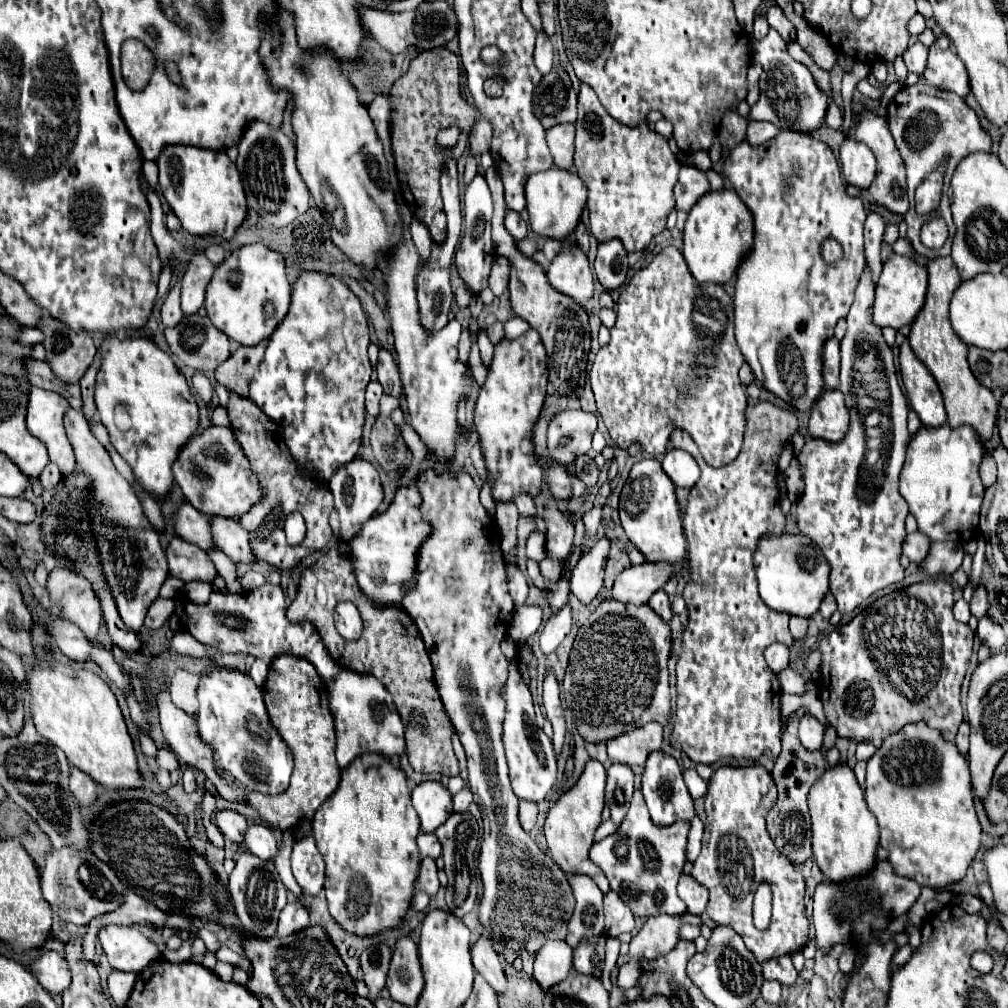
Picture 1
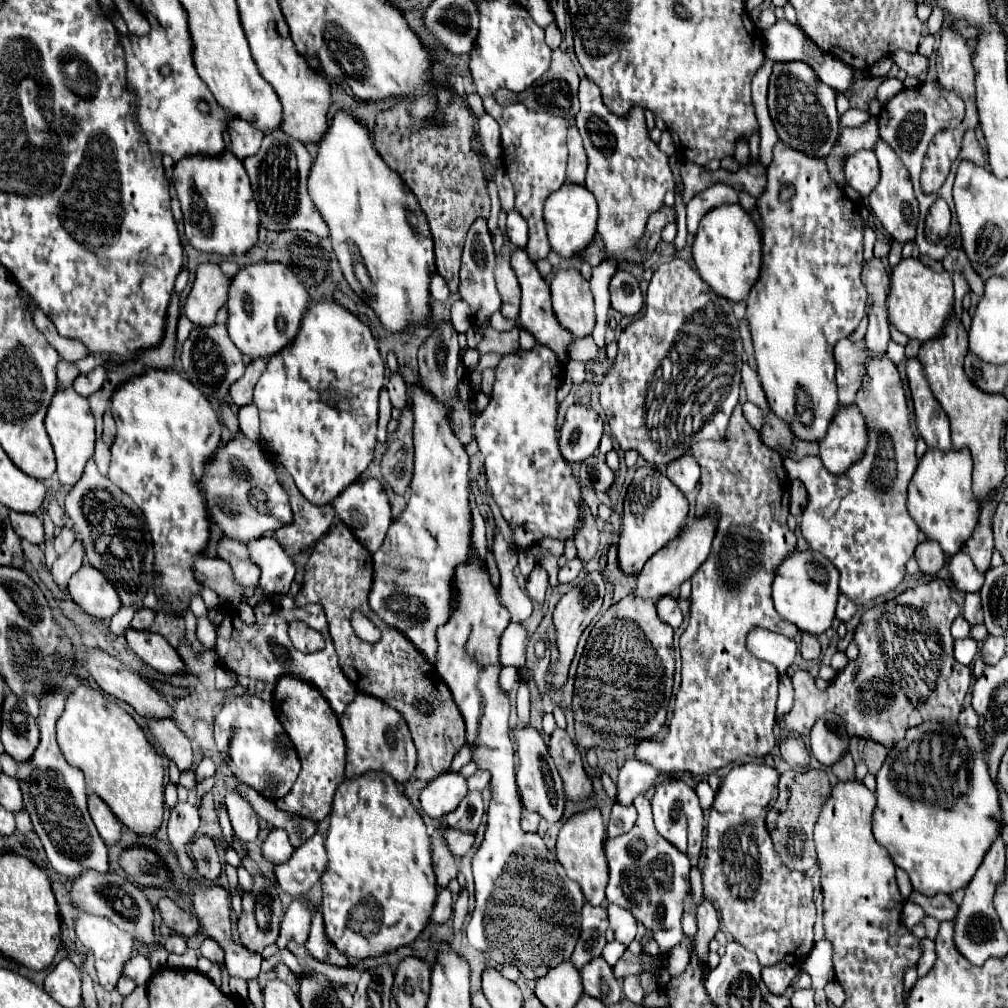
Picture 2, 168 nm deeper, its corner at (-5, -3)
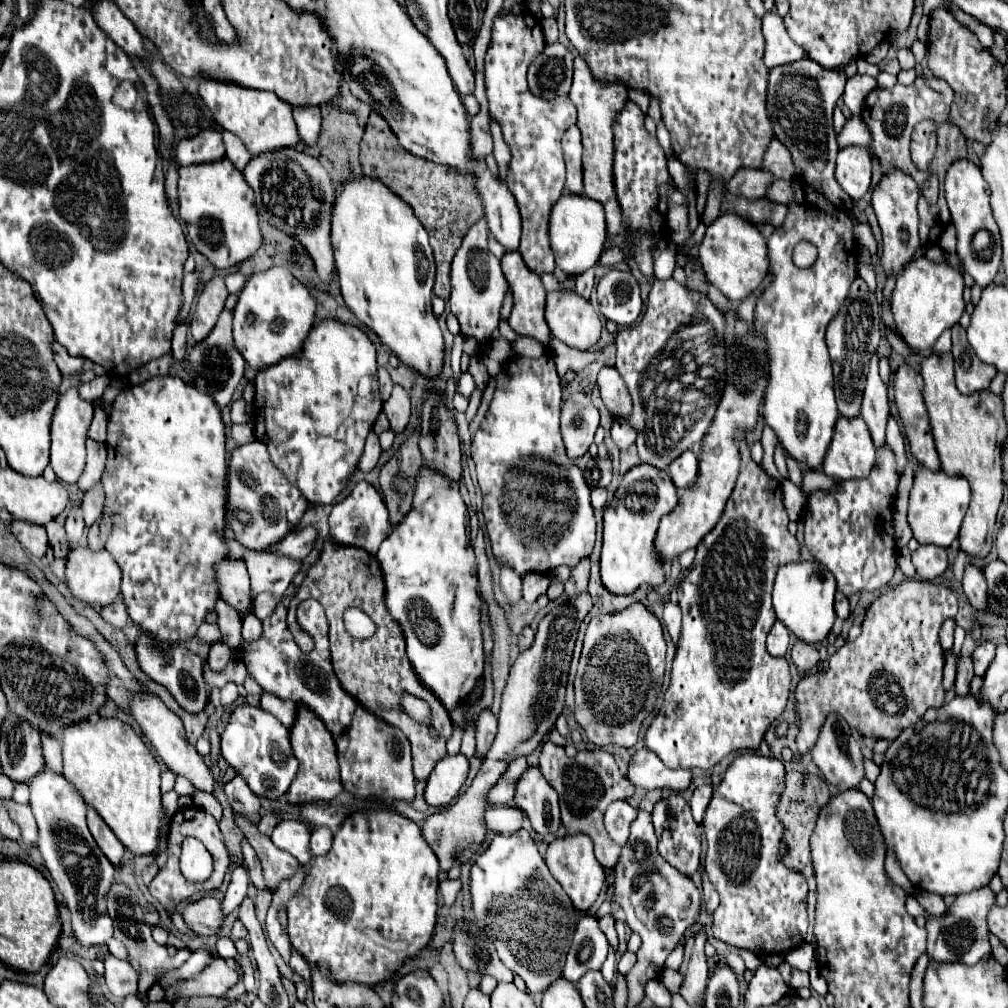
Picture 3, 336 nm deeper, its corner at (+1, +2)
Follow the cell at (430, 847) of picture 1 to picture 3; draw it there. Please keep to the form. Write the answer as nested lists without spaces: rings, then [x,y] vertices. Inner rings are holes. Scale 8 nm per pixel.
[[[489,808],[485,812],[485,826],[493,832],[503,832],[503,834],[511,834],[517,832],[523,826],[525,814],[519,808]]]

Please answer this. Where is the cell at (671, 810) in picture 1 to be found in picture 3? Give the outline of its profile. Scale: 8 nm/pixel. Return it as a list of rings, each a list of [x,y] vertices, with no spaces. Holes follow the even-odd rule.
[[[671,792],[667,798],[661,798],[659,802],[655,802],[651,818],[653,818],[653,826],[655,826],[655,836],[659,840],[661,856],[667,862],[671,862],[673,866],[677,866],[677,870],[681,870],[687,876],[697,872],[699,854],[701,854],[701,828],[693,820],[689,802],[683,796]]]

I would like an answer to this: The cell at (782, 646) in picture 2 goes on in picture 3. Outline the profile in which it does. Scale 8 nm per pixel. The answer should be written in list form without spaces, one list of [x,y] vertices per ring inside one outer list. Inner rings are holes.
[[[777,620],[767,636],[767,652],[771,656],[785,656],[789,648],[789,630]]]

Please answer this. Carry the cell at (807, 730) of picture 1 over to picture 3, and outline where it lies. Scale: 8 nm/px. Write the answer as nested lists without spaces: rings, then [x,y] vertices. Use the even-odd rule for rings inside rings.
[[[831,712],[819,732],[819,738],[815,742],[815,746],[811,748],[811,758],[817,764],[817,768],[821,770],[821,774],[825,776],[825,780],[833,786],[837,786],[839,790],[849,790],[849,788],[857,788],[861,778],[863,778],[863,754],[861,748],[857,744],[857,740],[851,736],[851,728],[845,722],[845,718],[841,718],[837,712]]]

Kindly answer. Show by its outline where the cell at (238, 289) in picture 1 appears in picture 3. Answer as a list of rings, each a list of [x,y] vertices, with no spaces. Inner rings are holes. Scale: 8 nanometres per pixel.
[[[273,266],[265,272],[251,274],[239,292],[237,306],[233,308],[233,340],[245,362],[261,370],[285,356],[299,354],[313,326],[313,318],[315,300],[309,290],[287,268]]]

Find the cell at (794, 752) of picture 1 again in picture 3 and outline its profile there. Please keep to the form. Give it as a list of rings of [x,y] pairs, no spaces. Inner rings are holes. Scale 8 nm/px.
[[[795,770],[785,774],[785,788],[781,792],[777,804],[777,820],[783,824],[783,840],[779,846],[779,856],[785,866],[793,870],[803,870],[805,864],[811,860],[809,852],[809,836],[813,832],[817,814],[821,806],[828,804],[831,799],[827,783],[814,775],[799,774]]]

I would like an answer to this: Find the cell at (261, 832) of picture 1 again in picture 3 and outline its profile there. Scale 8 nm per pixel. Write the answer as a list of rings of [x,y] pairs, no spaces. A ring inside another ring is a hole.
[[[281,820],[273,834],[271,834],[271,840],[277,848],[281,850],[287,850],[289,854],[293,854],[299,862],[307,864],[309,862],[309,836],[311,836],[311,830],[299,822],[299,820]]]

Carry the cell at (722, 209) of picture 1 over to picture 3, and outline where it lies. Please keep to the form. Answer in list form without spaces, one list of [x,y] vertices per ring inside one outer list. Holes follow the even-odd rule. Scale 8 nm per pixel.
[[[723,212],[707,226],[705,238],[699,244],[699,258],[707,280],[733,302],[749,296],[763,282],[769,268],[767,244],[761,232],[745,218],[729,212]]]

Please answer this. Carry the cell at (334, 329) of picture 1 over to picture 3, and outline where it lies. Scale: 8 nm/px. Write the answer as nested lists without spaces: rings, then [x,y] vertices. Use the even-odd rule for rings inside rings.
[[[321,320],[313,326],[313,330],[309,332],[309,338],[301,350],[301,354],[297,356],[289,356],[283,358],[281,362],[267,366],[265,370],[259,370],[255,376],[255,400],[253,400],[253,414],[255,414],[255,438],[263,440],[269,448],[271,454],[271,462],[281,470],[283,478],[287,478],[287,482],[291,482],[297,490],[301,490],[301,494],[311,502],[311,504],[331,504],[339,492],[347,486],[349,478],[355,474],[359,458],[363,454],[363,446],[367,440],[369,430],[373,428],[377,416],[381,412],[381,398],[379,398],[379,382],[377,382],[377,354],[375,354],[375,344],[369,340],[369,336],[365,332],[361,332],[359,328],[351,326],[351,324],[343,324],[339,320]]]

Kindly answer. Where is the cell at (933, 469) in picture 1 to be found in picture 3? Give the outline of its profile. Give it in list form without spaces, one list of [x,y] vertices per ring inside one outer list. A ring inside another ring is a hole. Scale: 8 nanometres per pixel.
[[[919,466],[915,472],[915,482],[909,494],[909,526],[919,544],[935,544],[947,548],[959,534],[963,516],[969,506],[969,482],[965,476],[949,476],[943,470],[925,470]]]

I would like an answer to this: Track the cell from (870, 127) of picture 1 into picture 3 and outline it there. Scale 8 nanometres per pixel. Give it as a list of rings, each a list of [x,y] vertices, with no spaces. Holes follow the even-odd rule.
[[[889,170],[883,174],[881,182],[871,188],[871,206],[879,220],[883,232],[883,268],[887,274],[897,274],[911,258],[919,246],[917,236],[917,198],[919,188],[911,176],[903,170]]]

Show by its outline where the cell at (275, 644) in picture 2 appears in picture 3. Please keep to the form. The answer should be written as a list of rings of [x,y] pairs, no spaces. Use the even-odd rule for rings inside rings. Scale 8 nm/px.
[[[311,600],[311,610],[309,610],[309,604],[305,604],[307,606],[305,608],[305,626],[307,626],[307,630],[311,626],[315,626],[315,630],[309,630],[309,634],[315,638],[315,648],[309,654],[305,654],[295,644],[291,632],[287,630],[285,610],[273,610],[273,614],[263,620],[261,638],[247,642],[247,646],[245,646],[245,642],[241,642],[239,654],[245,662],[247,674],[253,676],[265,692],[271,692],[279,698],[293,700],[297,704],[305,704],[325,722],[329,732],[337,738],[339,734],[343,734],[349,728],[357,702],[355,702],[355,698],[349,698],[349,694],[345,694],[345,688],[339,686],[337,676],[333,674],[329,640],[327,640],[327,620],[325,620],[321,604],[319,606],[317,604],[319,604],[317,600]]]

